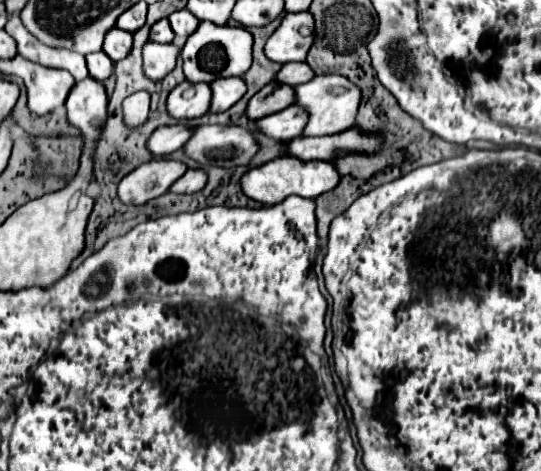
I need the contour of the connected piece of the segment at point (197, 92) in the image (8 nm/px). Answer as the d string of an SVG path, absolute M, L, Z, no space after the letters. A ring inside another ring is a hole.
M184 80L168 94L166 100L168 114L176 120L198 118L208 112L210 96L212 92L208 84L190 84L188 80Z

